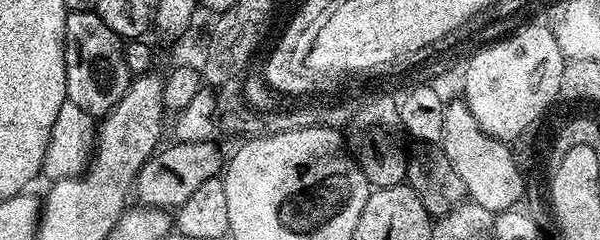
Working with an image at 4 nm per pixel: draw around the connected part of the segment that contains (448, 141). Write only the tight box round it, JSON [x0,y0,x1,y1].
[441,101,526,212]

